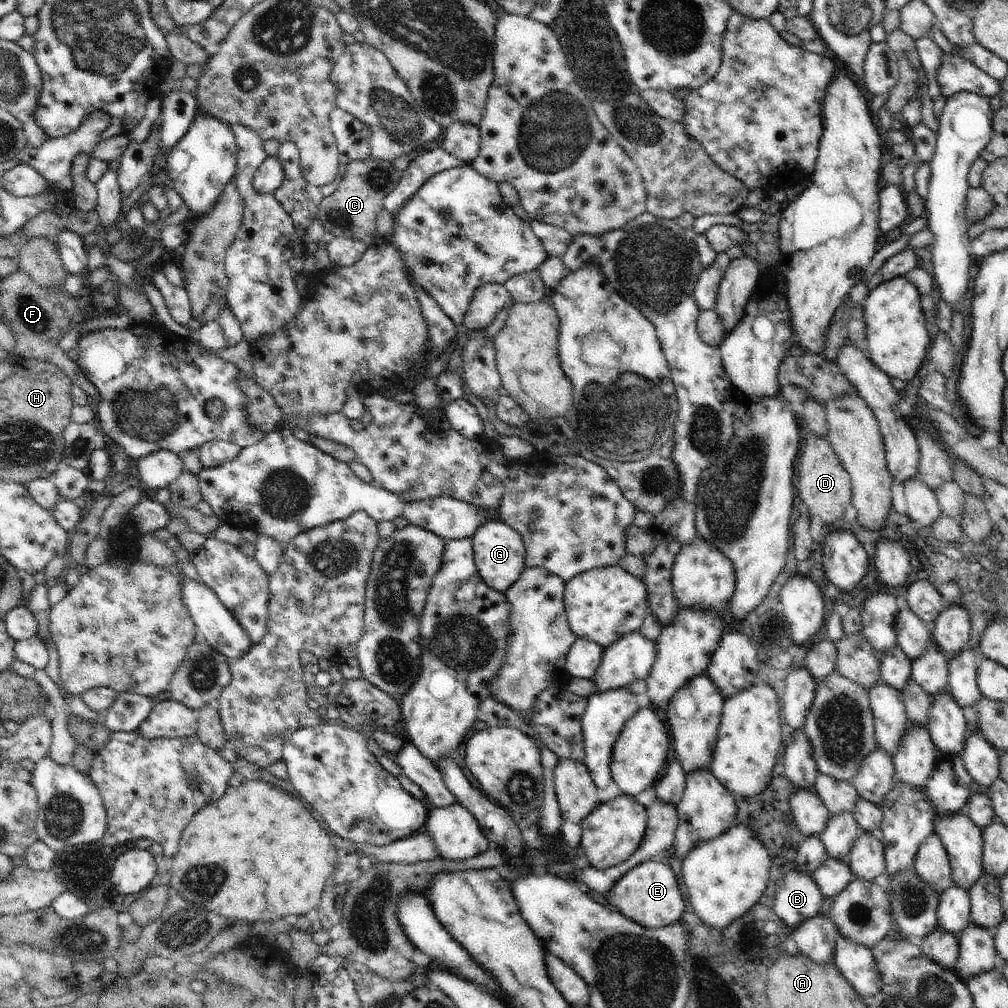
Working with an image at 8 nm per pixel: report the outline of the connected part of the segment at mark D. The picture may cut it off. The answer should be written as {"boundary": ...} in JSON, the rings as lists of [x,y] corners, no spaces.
{"boundary":[[[811,432],[805,440],[804,453],[800,457],[800,480],[796,490],[806,504],[810,517],[819,516],[823,524],[832,524],[842,518],[846,506],[851,502],[851,478],[826,436]]]}

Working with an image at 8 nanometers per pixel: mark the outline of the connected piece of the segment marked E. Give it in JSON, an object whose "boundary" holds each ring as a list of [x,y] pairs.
{"boundary":[[[654,860],[644,861],[642,864],[630,869],[630,872],[621,876],[606,894],[608,896],[608,904],[614,906],[626,918],[641,924],[643,927],[649,929],[662,928],[672,925],[680,921],[680,915],[684,910],[684,900],[678,888],[678,879],[672,868],[668,864],[656,862]]]}

